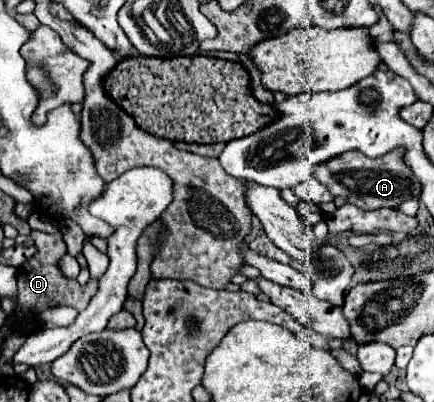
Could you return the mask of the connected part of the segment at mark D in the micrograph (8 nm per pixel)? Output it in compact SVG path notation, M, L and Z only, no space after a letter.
M32 232L32 238L36 242L36 254L18 268L18 312L40 312L46 310L52 304L58 306L72 306L76 310L84 310L90 302L90 298L98 290L98 280L90 280L86 286L80 286L76 280L68 280L62 276L58 268L58 260L66 254L66 244L62 240L62 234L46 234L46 232Z

